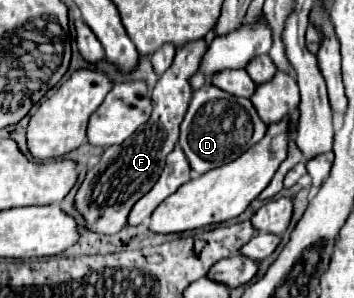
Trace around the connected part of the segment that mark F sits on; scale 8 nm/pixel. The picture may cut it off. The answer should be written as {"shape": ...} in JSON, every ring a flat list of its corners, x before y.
{"shape":[[204,40,192,42,190,46,182,46,182,50,176,50,176,58,172,66,160,76,156,88,152,90,152,116,146,124,142,124,126,142,120,146,108,146,100,158,100,162,90,168,80,182,76,196,74,196,74,210,82,214,86,228,98,234,116,234,126,224,126,214,130,214,130,206,138,198,142,198,160,178,166,156,176,148,178,136,180,136,180,124,184,120,192,88,188,84,188,78,196,74,198,62,202,60,202,54,206,52]]}

